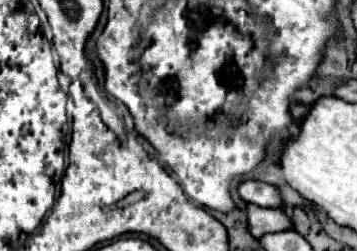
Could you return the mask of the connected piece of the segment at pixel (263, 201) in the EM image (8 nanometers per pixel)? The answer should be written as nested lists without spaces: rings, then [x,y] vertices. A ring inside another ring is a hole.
[[[243,181],[237,187],[237,193],[243,201],[255,203],[259,207],[279,207],[281,205],[279,191],[267,183],[261,183],[261,181]]]

